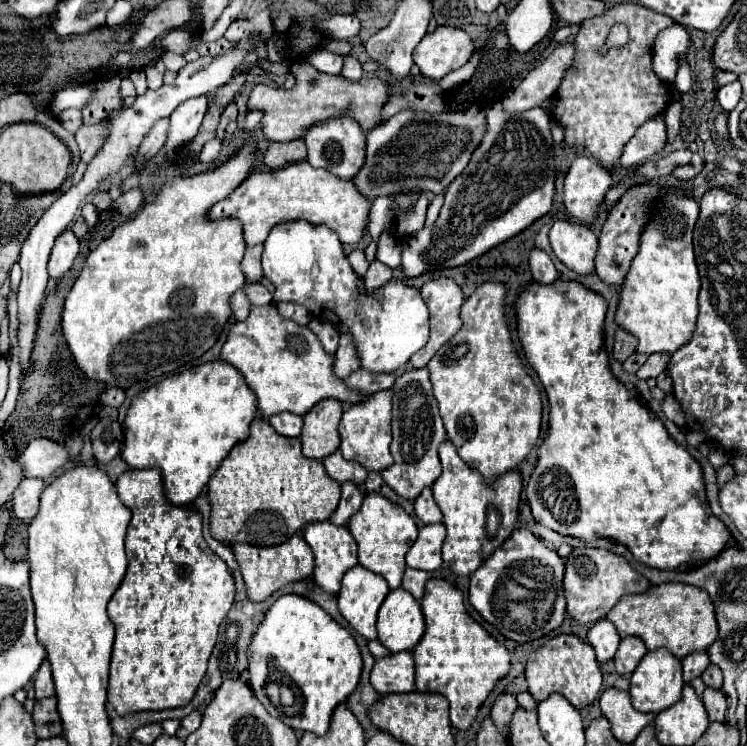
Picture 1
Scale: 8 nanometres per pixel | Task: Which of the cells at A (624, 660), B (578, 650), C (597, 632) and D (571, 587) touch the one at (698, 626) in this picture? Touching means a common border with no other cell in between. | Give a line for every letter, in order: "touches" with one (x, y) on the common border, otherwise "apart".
A: touches (637, 637)
B: apart
C: touches (614, 625)
D: touches (626, 595)

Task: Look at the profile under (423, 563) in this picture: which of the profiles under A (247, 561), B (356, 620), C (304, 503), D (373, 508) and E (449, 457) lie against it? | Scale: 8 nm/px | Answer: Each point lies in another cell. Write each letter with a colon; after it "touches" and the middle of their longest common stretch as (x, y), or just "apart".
A: apart
B: apart
C: apart
D: touches (410, 547)
E: touches (443, 542)

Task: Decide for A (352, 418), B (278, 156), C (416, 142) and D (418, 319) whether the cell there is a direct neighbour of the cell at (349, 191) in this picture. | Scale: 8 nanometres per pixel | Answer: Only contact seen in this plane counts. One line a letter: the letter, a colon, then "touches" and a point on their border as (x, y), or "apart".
A: apart
B: touches (288, 163)
C: touches (360, 191)
D: touches (309, 223)

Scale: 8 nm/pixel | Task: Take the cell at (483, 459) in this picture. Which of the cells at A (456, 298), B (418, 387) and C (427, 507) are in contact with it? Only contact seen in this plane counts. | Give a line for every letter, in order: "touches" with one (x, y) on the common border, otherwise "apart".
A: touches (451, 336)
B: touches (437, 402)
C: apart

